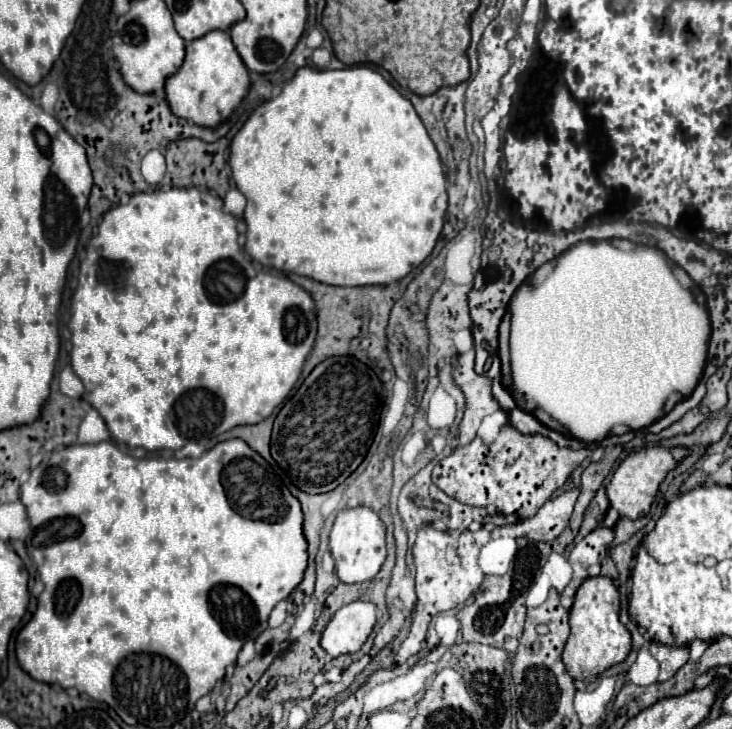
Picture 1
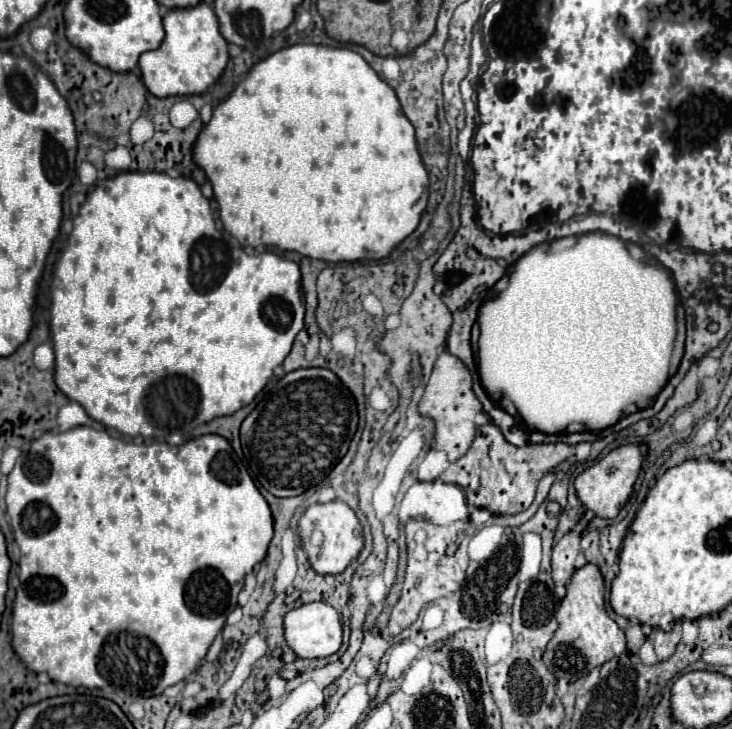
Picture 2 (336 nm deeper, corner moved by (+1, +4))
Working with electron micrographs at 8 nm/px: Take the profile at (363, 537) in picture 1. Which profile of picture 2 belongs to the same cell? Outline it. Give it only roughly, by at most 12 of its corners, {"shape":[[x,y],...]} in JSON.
{"shape":[[338,499],[308,507],[302,547],[320,575],[364,549],[356,513]]}

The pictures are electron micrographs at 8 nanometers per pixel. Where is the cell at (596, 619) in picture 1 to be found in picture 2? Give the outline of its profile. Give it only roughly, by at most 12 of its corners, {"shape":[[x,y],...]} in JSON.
{"shape":[[590,563],[572,575],[544,663],[586,677],[626,651]]}

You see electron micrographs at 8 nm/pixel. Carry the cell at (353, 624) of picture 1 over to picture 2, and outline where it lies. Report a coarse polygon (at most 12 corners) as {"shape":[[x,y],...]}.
{"shape":[[308,603],[284,617],[298,657],[328,657],[342,647],[342,615]]}

